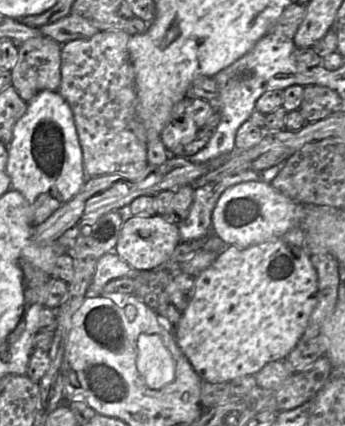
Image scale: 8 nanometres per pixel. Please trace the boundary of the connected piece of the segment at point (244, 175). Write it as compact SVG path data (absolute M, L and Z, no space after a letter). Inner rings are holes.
M278 164L261 171L246 169L195 189L188 216L176 224L181 242L200 239L212 231L212 213L219 197L226 189L248 181L271 183L282 169L282 165Z

